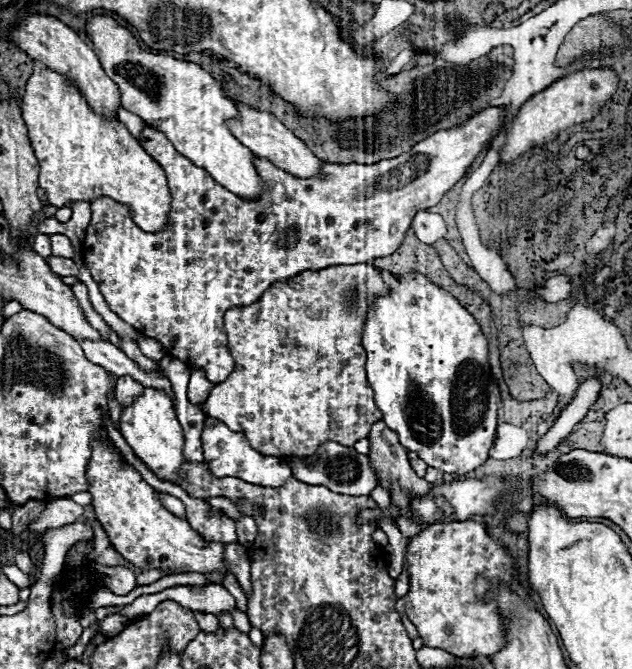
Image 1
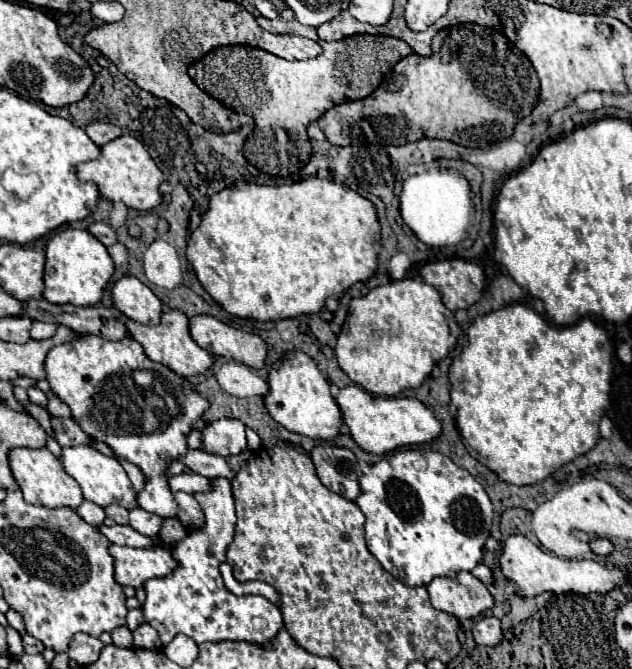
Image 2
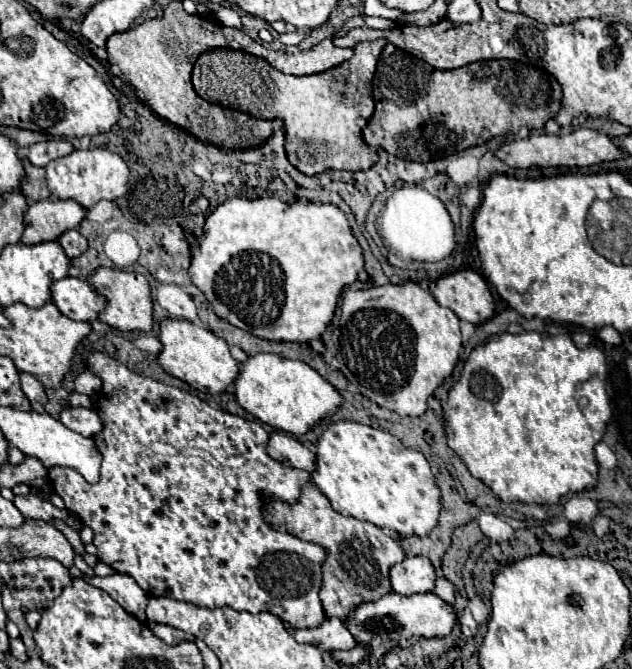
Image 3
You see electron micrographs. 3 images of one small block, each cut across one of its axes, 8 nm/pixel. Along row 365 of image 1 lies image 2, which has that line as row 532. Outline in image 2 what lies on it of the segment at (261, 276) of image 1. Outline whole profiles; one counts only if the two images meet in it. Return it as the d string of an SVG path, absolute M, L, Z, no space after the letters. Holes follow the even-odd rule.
M224 476L212 478L210 490L194 494L194 498L204 512L204 526L188 530L188 534L180 542L170 546L170 552L178 562L170 576L150 578L144 584L144 590L148 594L144 602L144 620L158 630L164 646L168 646L176 634L184 634L196 644L246 640L268 646L268 642L284 626L278 606L268 602L264 596L236 598L226 590L220 576L220 564L226 560L226 546L234 539L236 526L230 480L226 480Z

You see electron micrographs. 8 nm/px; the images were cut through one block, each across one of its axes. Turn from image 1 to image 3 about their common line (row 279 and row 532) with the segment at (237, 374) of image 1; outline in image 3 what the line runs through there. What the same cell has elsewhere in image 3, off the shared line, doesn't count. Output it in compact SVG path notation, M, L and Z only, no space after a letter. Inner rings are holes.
M314 484L302 492L302 500L298 500L298 504L268 504L266 520L270 520L270 524L278 524L278 528L286 528L286 532L294 532L300 540L310 540L326 548L328 556L322 584L322 604L326 616L342 618L350 612L350 608L354 608L354 604L360 604L362 600L378 600L378 596L390 592L388 570L398 560L404 560L404 552L396 538L386 536L370 522L338 514L326 496L314 488Z

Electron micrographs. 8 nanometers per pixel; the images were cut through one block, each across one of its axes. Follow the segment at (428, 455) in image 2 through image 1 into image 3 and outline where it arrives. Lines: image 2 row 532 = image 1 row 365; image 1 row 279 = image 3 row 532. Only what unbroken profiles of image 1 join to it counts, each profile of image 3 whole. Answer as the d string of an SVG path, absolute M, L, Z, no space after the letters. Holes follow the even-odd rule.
M332 422L316 442L314 486L344 516L390 528L402 536L426 536L438 522L440 490L436 488L428 460L402 442L372 426L358 422Z

